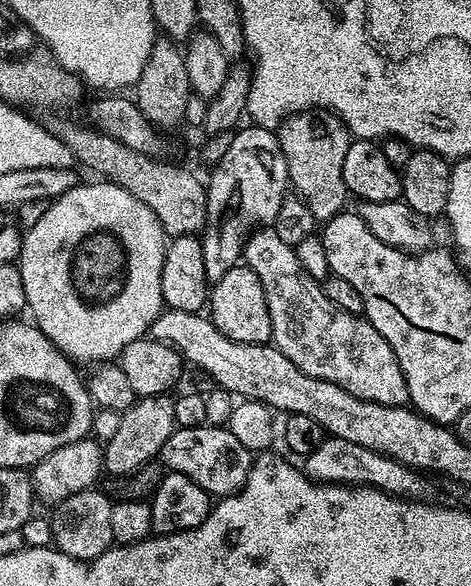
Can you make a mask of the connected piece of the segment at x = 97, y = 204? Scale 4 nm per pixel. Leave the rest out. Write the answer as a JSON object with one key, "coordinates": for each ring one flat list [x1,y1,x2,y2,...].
{"coordinates":[[110,182,97,183,99,184,76,183,75,187,70,188,65,194,61,194,55,200,50,201,44,216,37,222,37,226,26,229,17,261,21,270,21,278,25,281,25,298,27,299,30,319,36,328,40,328,48,336,53,342,53,346,57,346,68,360,79,366,82,364,94,366,114,361,122,356,125,346,129,346,129,342,144,339,150,333,151,324,165,308,161,294,165,233,161,222,157,222,153,210,149,206,145,206,145,202,133,198,133,194,129,194,129,190,125,190,121,185]]}

